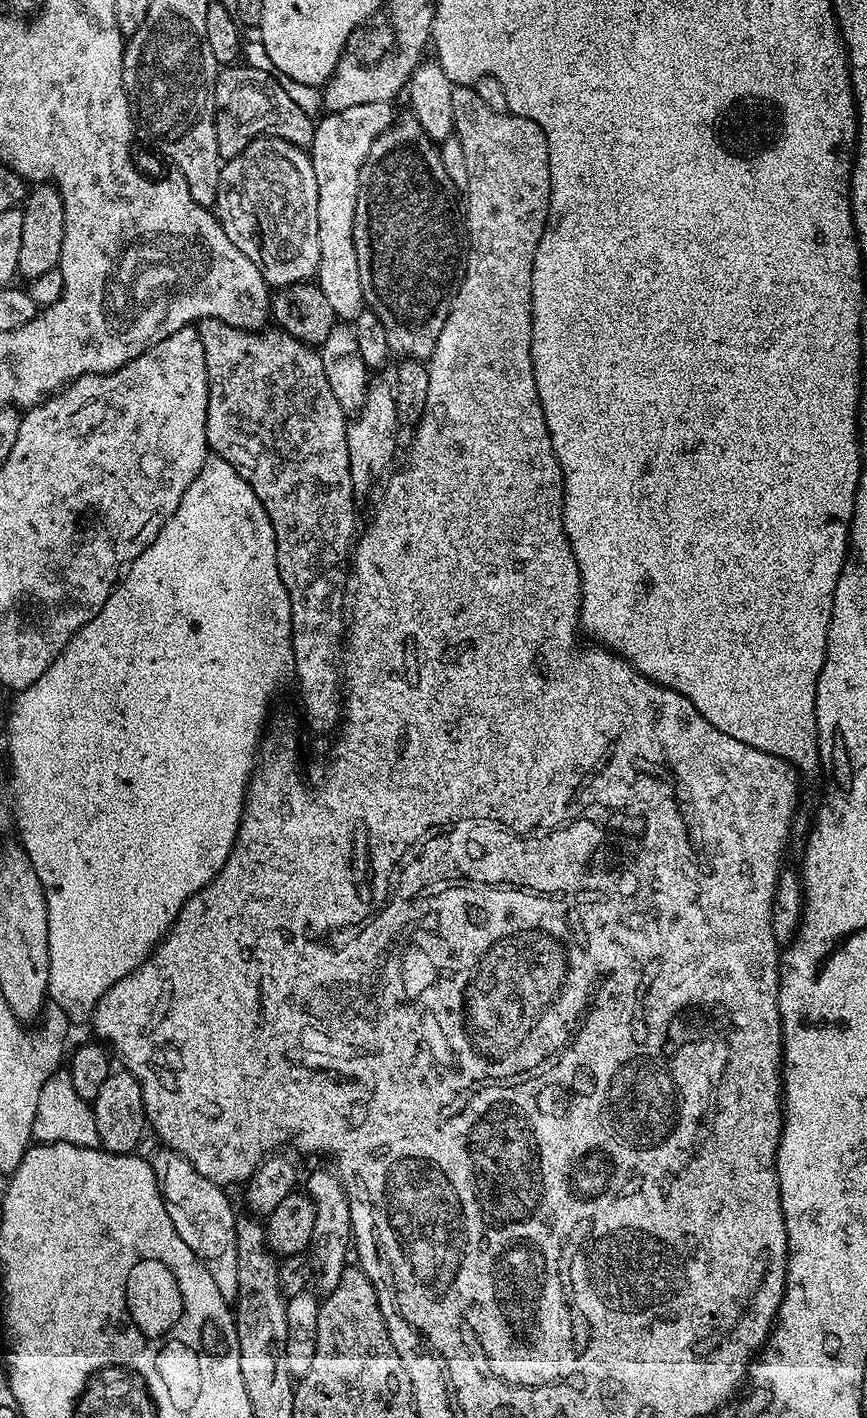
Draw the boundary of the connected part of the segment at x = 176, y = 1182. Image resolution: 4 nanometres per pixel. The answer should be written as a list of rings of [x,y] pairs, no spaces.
[[[164,1146],[156,1157],[151,1157],[152,1169],[156,1172],[156,1181],[160,1187],[160,1197],[178,1230],[178,1238],[194,1250],[198,1262],[210,1270],[210,1278],[218,1285],[218,1294],[226,1301],[235,1301],[238,1294],[238,1250],[236,1249],[236,1221],[238,1213],[232,1209],[223,1187],[210,1178],[202,1178],[198,1170],[182,1154],[173,1152]]]

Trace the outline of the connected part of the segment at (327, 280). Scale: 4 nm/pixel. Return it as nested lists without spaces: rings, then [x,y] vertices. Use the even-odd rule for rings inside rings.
[[[350,106],[350,109],[352,112],[344,111],[340,120],[329,120],[324,116],[316,124],[310,145],[318,196],[332,196],[332,200],[336,200],[336,204],[332,204],[332,212],[318,212],[318,220],[324,220],[324,244],[328,244],[328,252],[332,252],[332,256],[324,256],[324,286],[321,290],[326,294],[337,319],[344,322],[354,320],[364,308],[362,286],[356,288],[356,276],[336,268],[336,260],[348,260],[348,264],[352,264],[354,242],[348,244],[348,224],[354,226],[356,211],[352,209],[352,188],[358,190],[358,174],[362,170],[360,148],[364,148],[364,144],[372,144],[376,128],[380,128],[380,120],[388,120],[388,112],[384,112],[384,108]],[[360,128],[364,128],[364,136],[356,136]]]

